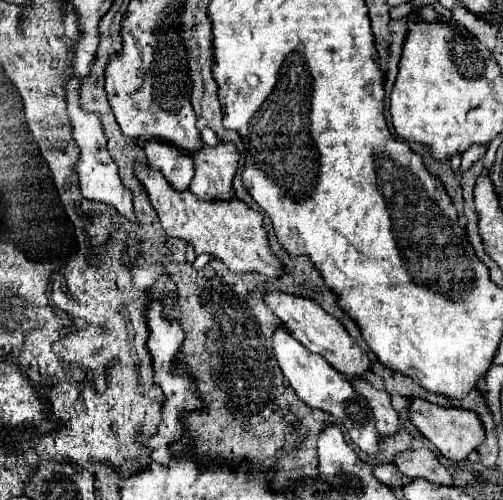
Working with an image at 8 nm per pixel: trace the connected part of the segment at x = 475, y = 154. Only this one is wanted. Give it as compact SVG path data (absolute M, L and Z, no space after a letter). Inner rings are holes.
M473 145L473 147L463 155L461 169L463 169L463 171L469 171L471 165L475 165L479 159L483 159L483 155L485 155L485 147L483 147L483 145Z

